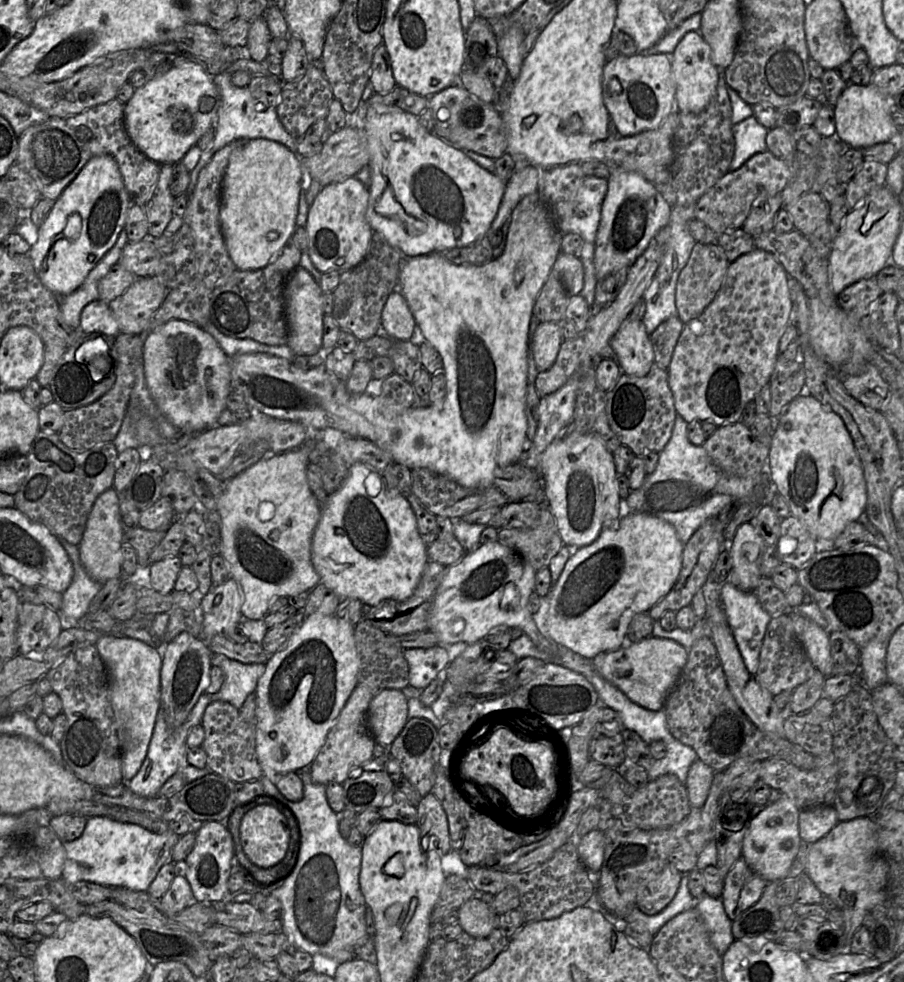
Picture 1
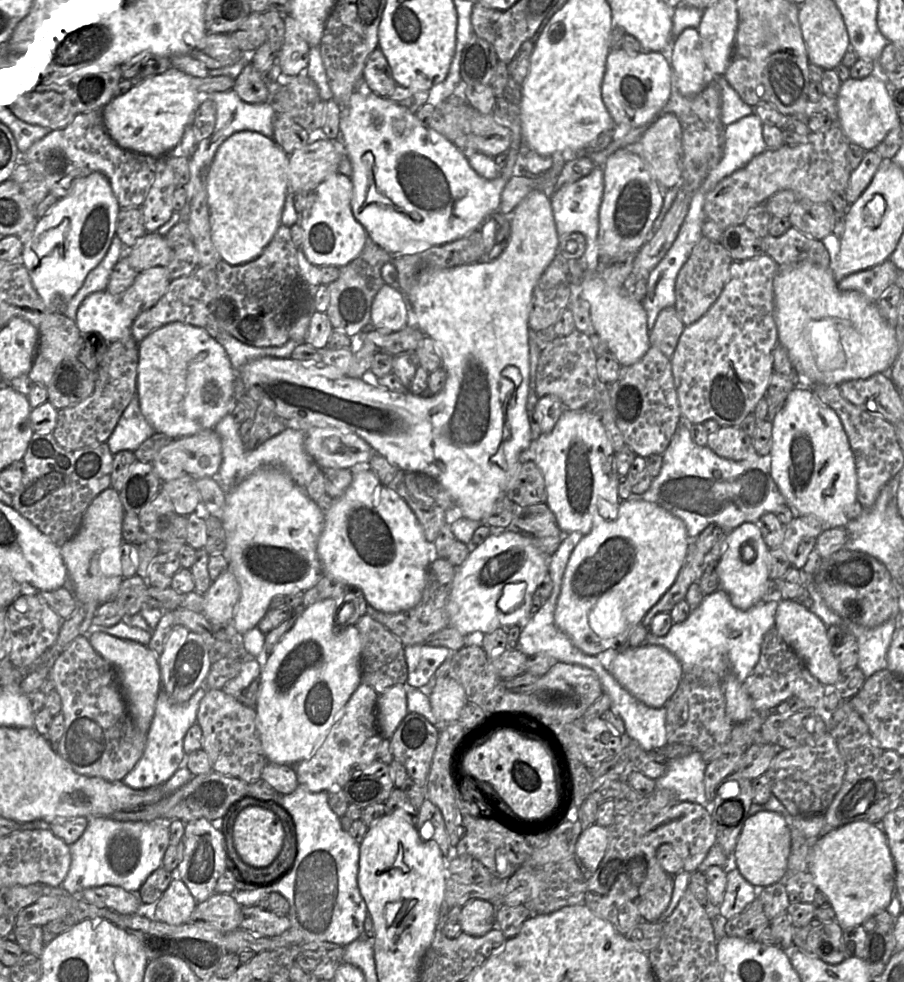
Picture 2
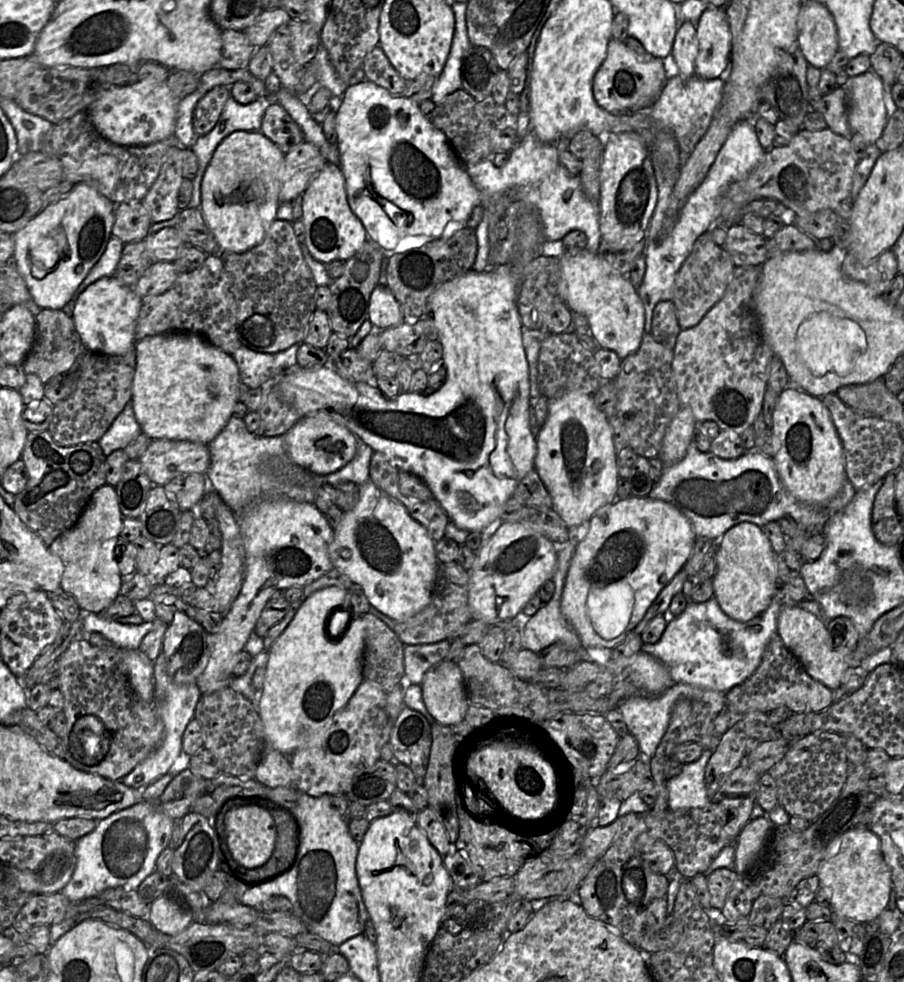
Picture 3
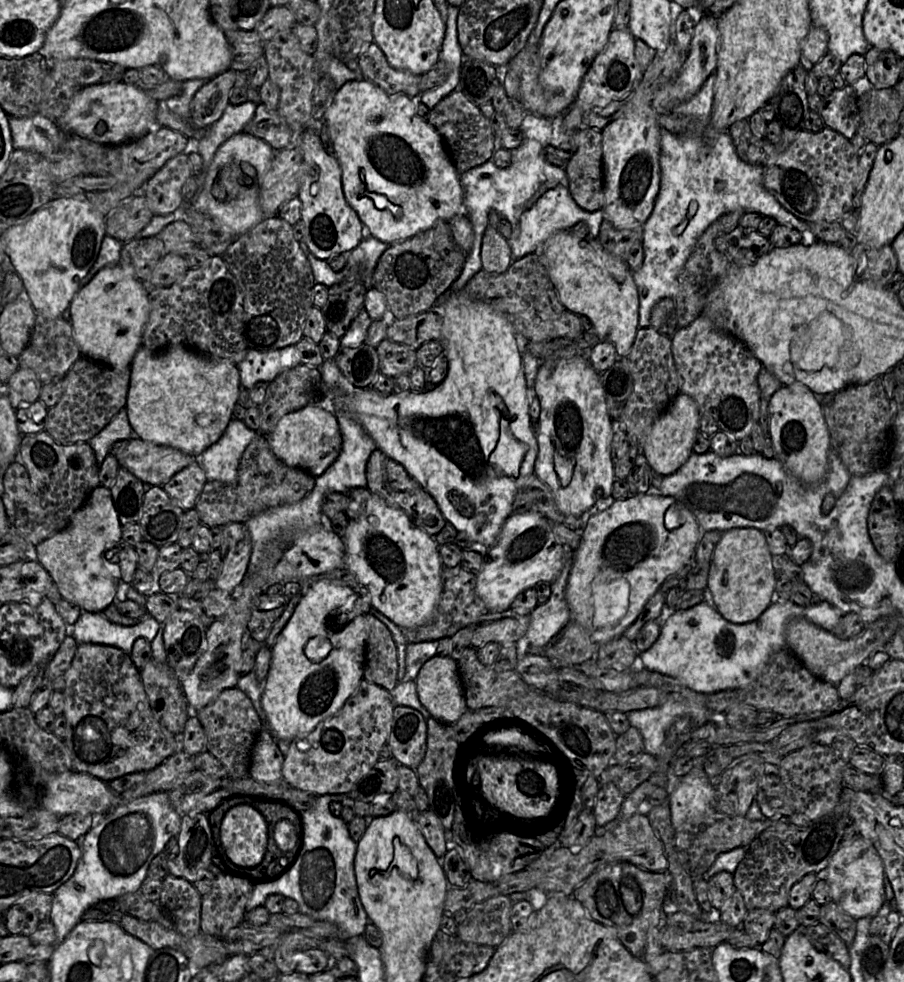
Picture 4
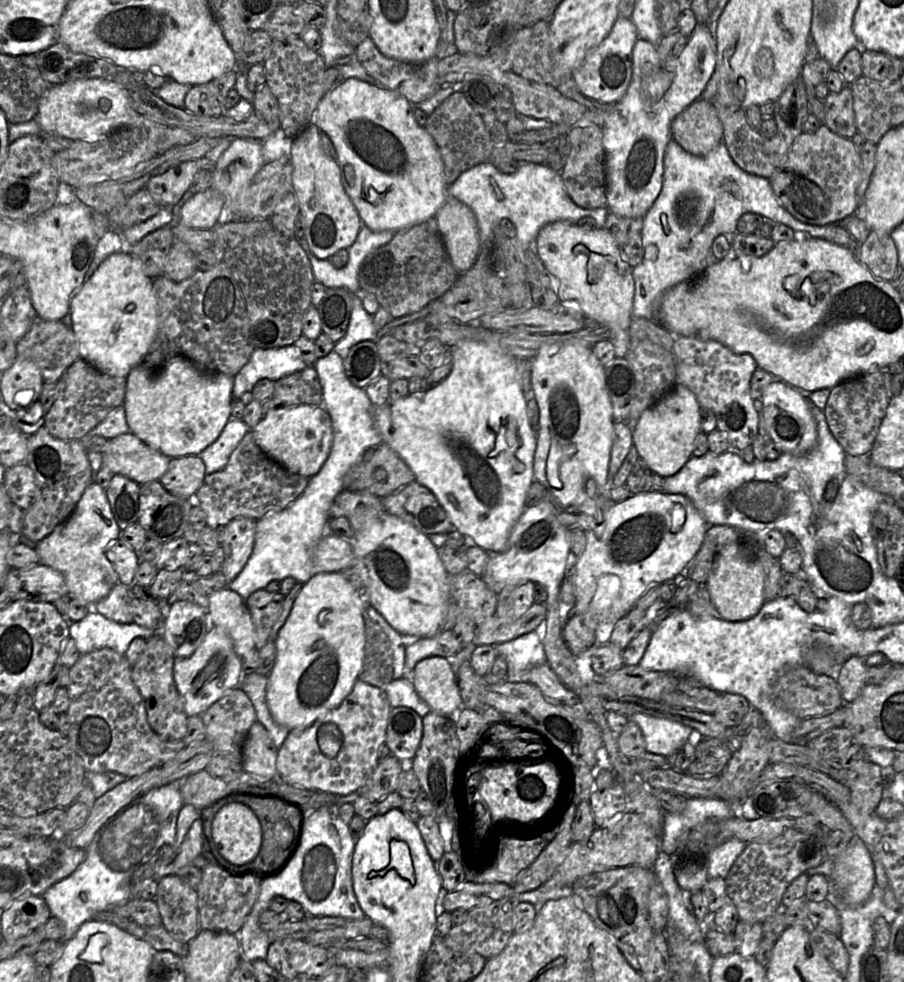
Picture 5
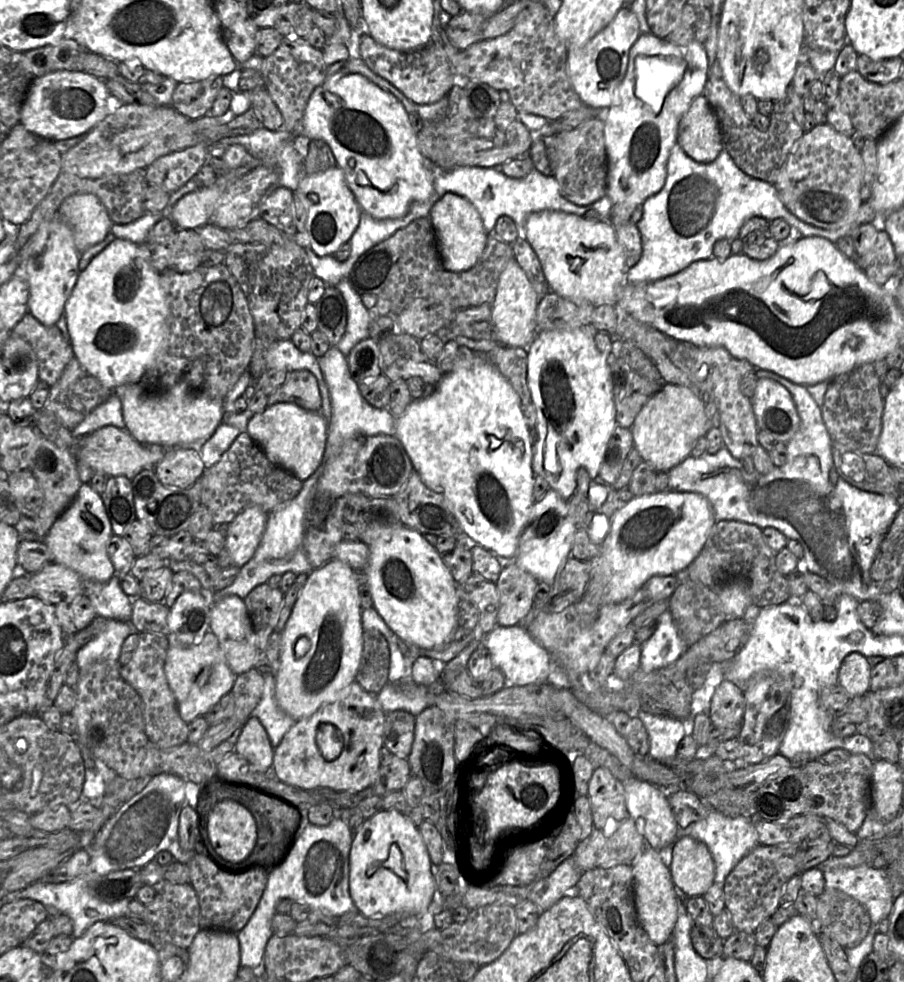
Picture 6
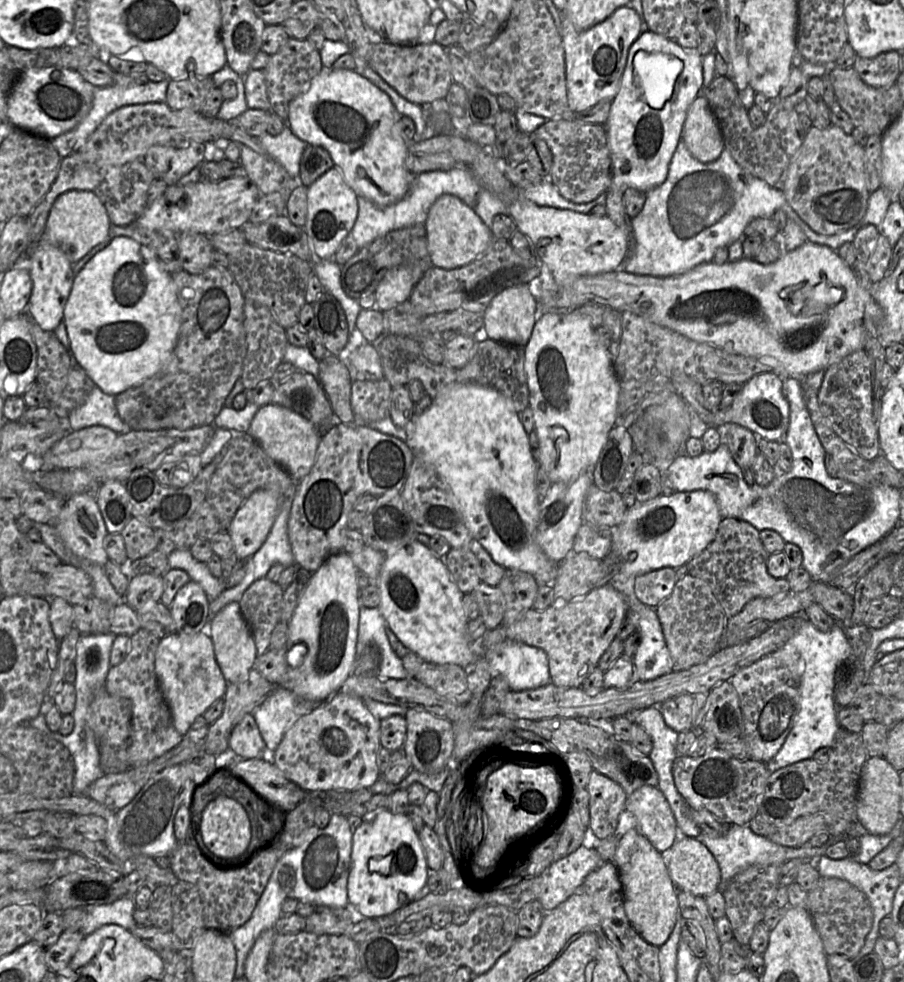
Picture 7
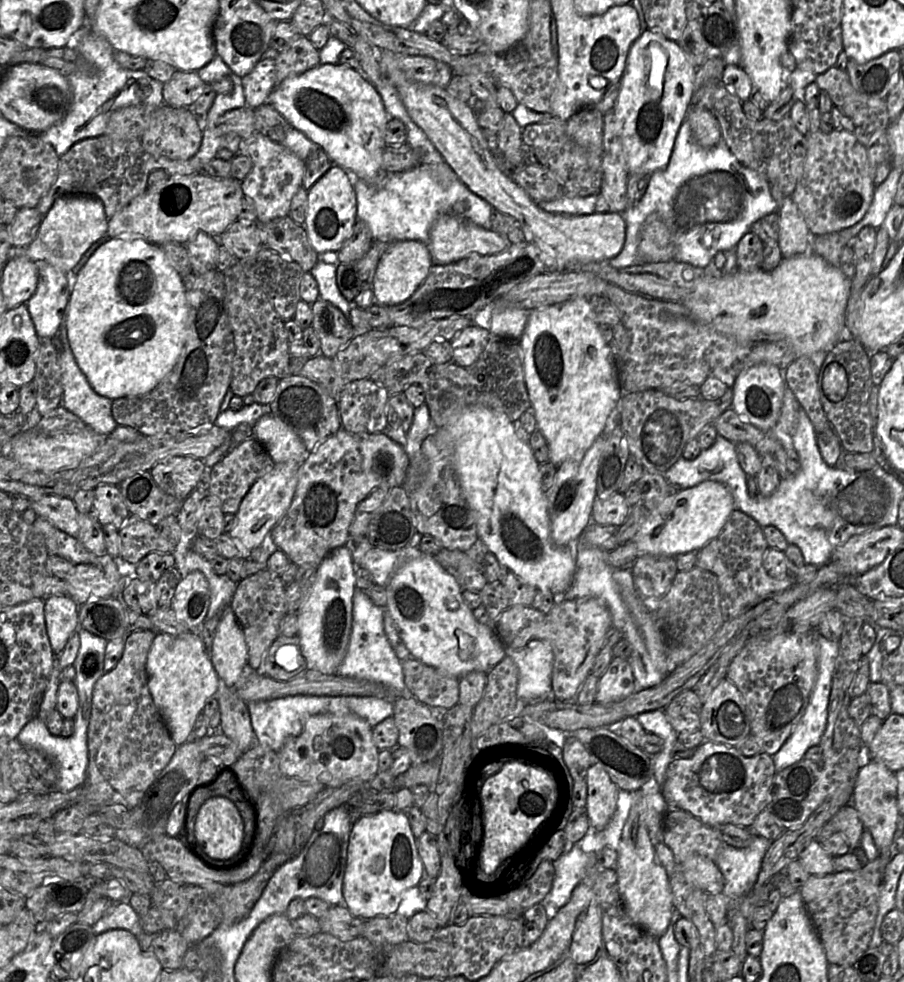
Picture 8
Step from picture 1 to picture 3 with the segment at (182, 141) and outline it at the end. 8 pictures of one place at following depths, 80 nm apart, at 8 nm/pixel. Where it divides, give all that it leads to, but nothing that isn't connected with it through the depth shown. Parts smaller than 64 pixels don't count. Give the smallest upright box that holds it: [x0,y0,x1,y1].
[86,80,179,147]

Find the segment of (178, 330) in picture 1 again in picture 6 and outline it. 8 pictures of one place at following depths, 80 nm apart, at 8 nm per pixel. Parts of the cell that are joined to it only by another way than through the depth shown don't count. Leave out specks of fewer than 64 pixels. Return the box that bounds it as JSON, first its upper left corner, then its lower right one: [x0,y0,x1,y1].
[114,381,224,452]

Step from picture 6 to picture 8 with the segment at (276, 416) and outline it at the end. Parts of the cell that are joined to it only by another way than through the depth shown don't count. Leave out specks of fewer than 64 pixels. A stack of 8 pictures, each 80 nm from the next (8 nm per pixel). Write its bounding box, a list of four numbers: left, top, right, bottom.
[252,412,310,464]

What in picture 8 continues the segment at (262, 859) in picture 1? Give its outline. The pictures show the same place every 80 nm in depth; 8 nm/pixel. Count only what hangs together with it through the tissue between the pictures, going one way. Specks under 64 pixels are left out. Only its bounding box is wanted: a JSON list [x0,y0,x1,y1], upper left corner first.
[193,797,248,858]

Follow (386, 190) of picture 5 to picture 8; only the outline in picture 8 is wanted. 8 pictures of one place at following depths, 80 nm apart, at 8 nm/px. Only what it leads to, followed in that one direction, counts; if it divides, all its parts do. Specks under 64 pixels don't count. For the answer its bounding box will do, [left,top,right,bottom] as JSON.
[266,64,390,183]

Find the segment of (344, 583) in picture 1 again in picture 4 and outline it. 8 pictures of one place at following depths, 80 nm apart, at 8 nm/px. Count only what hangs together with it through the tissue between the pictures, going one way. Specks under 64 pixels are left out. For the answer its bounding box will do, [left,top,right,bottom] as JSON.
[342,494,443,630]

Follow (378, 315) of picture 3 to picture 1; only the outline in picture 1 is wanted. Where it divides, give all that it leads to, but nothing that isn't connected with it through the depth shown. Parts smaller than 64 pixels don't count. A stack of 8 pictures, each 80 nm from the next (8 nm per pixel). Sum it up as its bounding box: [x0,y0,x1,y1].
[381,291,416,340]

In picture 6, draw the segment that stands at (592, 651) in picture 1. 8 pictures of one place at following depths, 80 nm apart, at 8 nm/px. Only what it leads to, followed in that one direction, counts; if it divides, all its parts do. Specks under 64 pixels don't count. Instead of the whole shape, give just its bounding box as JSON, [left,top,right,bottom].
[589,491,716,605]

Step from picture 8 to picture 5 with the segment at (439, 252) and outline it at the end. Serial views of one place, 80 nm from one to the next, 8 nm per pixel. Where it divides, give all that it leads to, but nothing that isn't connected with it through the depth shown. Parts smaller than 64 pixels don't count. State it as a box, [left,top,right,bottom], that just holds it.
[435,196,480,273]

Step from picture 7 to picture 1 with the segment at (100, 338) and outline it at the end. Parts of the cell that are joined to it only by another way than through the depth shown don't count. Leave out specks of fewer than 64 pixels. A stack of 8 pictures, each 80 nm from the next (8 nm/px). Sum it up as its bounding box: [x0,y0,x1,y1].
[79,299,119,338]

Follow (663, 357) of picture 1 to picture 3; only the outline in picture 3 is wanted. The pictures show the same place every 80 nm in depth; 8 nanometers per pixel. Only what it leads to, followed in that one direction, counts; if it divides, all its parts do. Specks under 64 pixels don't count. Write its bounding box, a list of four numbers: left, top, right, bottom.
[651,300,681,350]

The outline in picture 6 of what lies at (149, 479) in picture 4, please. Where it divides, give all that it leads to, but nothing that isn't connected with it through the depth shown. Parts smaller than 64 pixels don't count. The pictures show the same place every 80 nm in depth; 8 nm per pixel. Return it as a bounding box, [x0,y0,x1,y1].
[75,426,163,480]

